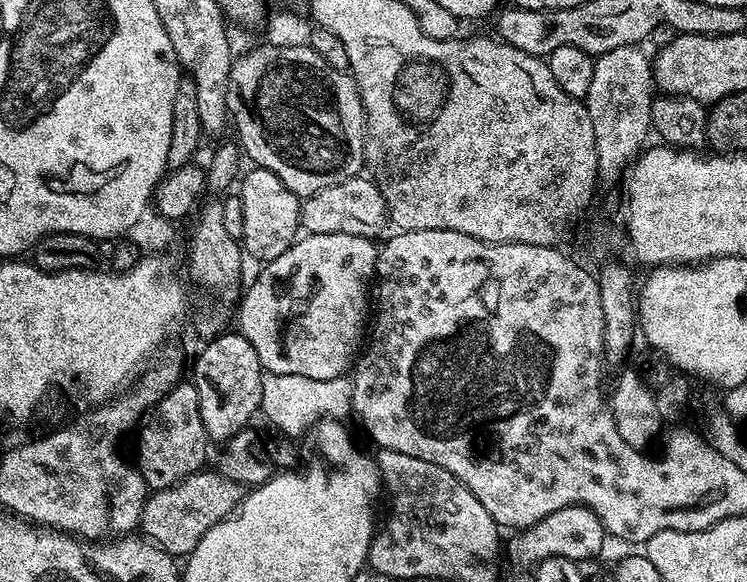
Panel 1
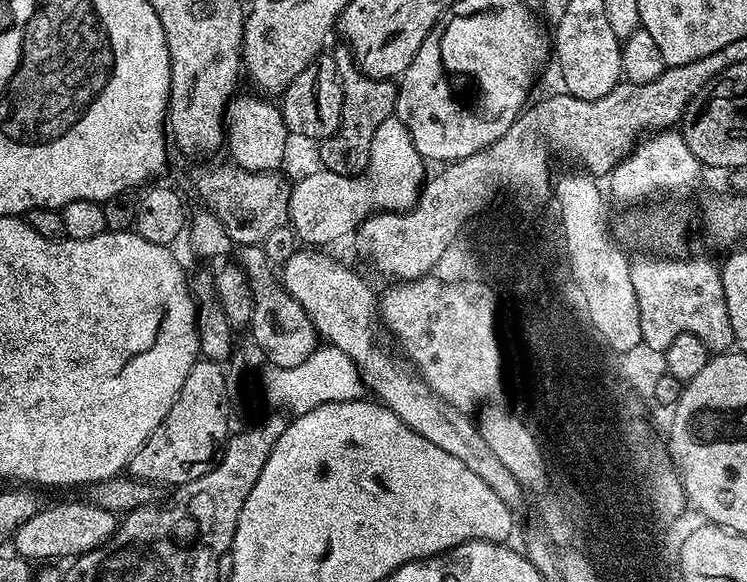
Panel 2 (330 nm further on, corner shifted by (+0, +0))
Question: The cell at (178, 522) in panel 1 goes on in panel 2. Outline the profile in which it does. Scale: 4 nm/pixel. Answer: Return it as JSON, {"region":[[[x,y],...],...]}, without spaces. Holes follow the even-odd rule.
{"region":[[[68,500],[65,504],[52,504],[41,507],[34,518],[22,522],[14,533],[15,555],[23,556],[29,562],[56,562],[59,556],[75,558],[85,556],[95,548],[102,548],[108,540],[112,539],[118,527],[117,513],[109,509],[100,508],[93,502],[83,504],[80,500]]]}

